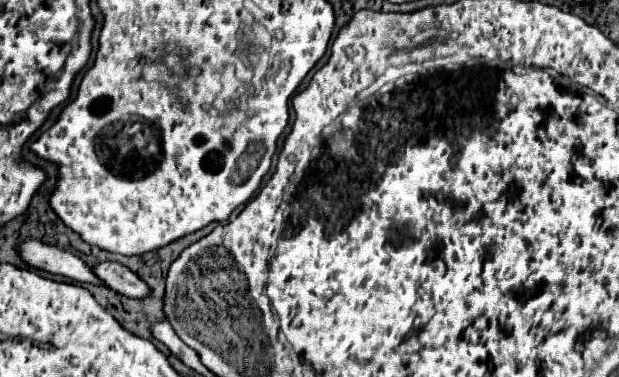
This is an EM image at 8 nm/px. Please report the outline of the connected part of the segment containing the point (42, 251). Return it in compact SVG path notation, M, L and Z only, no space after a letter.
M25 241L19 245L21 257L43 271L49 271L53 275L63 275L69 277L73 281L81 281L81 283L93 283L93 285L105 285L93 269L89 269L77 255L63 251L59 247L53 245L45 245L41 241Z

